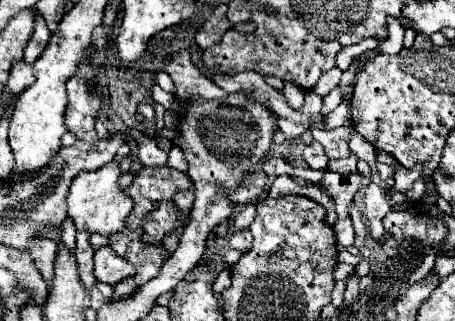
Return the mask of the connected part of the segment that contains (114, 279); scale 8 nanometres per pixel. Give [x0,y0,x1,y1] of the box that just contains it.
[95,245,135,285]

